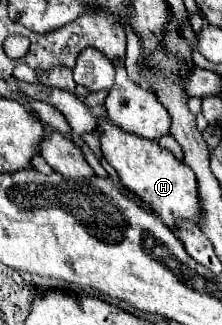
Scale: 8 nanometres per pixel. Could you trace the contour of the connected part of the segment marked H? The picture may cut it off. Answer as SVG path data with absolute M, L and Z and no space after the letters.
M104 114L98 116L96 134L100 138L104 158L108 160L108 164L114 166L122 184L130 192L134 192L140 200L144 200L152 210L156 210L160 220L166 226L172 228L178 218L188 218L194 222L198 220L198 216L200 216L198 184L196 184L194 172L184 162L176 160L158 142L148 142L144 138L136 138L134 134L128 134L126 130L112 126L112 122L108 122L108 118L104 118Z

